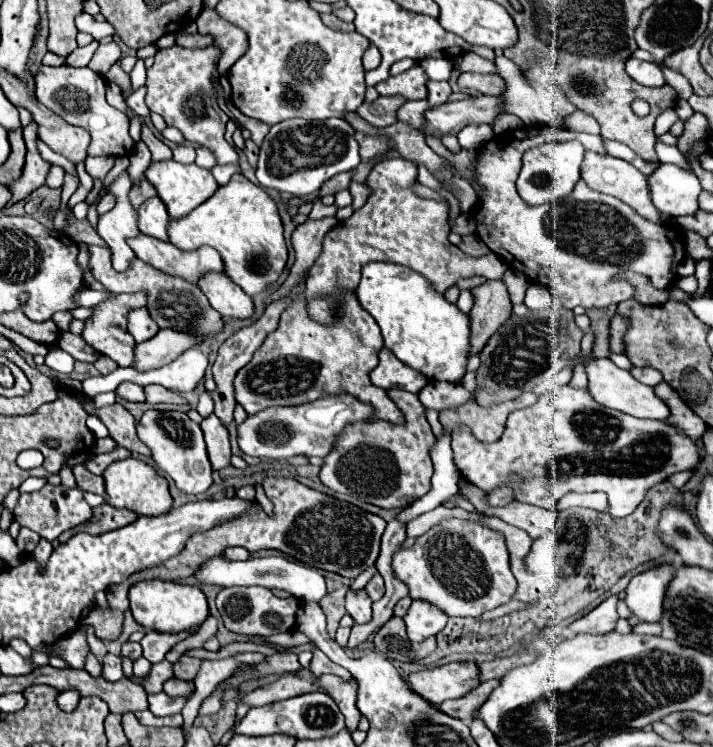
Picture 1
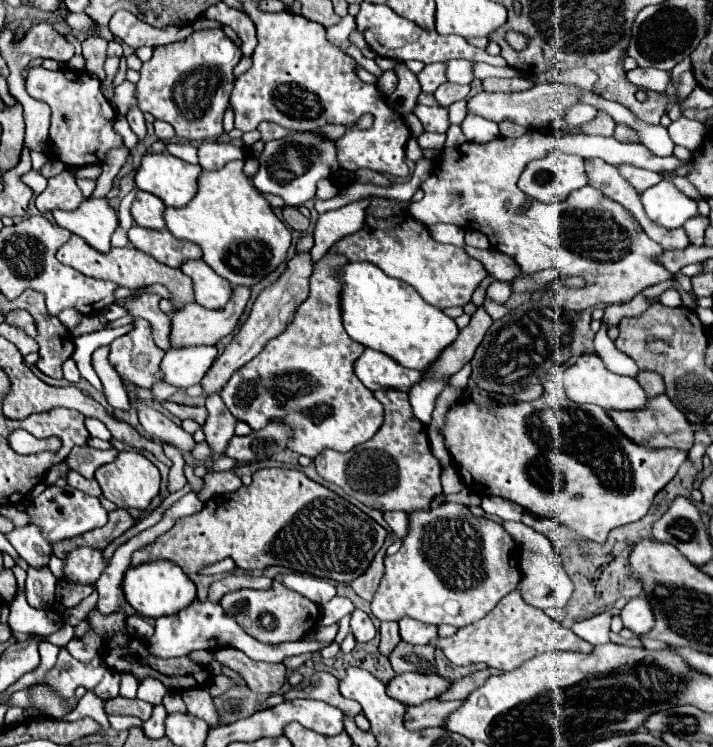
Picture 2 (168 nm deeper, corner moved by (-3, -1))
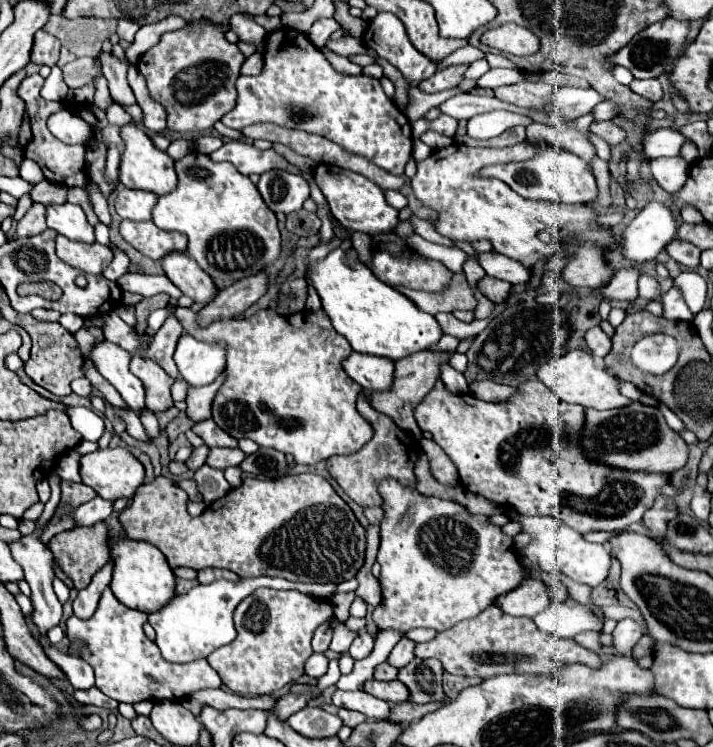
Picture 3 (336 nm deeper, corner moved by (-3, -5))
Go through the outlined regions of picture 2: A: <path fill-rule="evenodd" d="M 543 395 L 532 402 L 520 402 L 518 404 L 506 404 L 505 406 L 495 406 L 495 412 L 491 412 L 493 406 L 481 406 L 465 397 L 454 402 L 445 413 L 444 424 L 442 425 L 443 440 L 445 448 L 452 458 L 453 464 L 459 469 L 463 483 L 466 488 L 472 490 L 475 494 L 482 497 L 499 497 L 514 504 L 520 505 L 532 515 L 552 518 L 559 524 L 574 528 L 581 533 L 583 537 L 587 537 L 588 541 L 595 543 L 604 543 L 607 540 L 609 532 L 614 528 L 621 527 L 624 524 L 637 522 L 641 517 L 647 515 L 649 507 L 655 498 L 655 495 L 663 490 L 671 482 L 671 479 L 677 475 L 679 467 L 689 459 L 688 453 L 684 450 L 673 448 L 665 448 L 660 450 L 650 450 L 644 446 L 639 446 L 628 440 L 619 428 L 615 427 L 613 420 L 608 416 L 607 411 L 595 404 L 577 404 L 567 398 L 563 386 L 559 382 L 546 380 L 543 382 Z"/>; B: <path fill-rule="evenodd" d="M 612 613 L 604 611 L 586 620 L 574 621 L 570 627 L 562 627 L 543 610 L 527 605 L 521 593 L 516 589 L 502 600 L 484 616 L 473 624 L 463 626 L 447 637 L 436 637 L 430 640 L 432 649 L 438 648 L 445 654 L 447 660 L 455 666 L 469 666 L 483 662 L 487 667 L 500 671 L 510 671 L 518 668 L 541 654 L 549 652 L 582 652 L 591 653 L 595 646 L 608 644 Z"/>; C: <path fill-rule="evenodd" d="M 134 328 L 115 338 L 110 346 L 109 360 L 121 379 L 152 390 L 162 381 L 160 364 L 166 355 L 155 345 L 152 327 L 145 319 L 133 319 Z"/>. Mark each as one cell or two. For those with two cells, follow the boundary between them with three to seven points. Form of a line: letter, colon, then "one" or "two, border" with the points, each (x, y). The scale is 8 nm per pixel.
A: one
B: two, border (569, 628), (582, 639), (593, 647)
C: one

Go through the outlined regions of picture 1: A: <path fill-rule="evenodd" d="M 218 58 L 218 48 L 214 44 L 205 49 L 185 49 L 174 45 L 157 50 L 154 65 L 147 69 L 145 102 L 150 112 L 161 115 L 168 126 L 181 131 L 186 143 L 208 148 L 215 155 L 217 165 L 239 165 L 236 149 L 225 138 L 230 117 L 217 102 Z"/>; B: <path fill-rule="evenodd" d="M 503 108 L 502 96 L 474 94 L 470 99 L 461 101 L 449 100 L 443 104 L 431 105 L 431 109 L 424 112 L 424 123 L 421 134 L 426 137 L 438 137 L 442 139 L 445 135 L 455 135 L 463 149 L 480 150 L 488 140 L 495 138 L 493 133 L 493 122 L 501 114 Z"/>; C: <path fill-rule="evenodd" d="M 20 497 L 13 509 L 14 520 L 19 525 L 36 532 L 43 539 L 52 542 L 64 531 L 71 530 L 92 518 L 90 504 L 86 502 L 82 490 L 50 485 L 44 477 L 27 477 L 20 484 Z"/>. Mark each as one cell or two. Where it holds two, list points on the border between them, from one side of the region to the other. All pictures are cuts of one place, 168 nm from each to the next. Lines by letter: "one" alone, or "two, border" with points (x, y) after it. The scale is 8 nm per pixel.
A: one
B: two, border (491, 125), (489, 123), (467, 124), (457, 135)
C: two, border (47, 484), (38, 489), (20, 494)

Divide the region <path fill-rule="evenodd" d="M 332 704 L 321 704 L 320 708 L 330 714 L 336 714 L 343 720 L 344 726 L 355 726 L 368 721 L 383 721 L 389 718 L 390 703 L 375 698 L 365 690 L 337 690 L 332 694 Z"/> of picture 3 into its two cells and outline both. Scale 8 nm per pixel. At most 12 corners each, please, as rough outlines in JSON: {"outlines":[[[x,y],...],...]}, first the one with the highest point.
{"outlines":[[[337,690],[332,704],[373,721],[389,718],[390,703],[365,690]],[[321,704],[320,708],[336,714],[344,726],[355,726],[368,721],[361,712],[337,707]]]}

